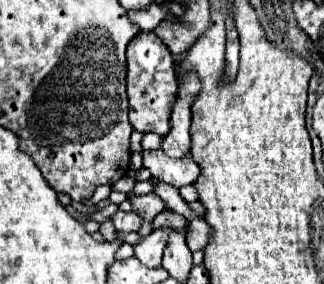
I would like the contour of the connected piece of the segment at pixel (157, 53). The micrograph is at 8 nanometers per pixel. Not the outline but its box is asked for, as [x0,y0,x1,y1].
[127,33,177,137]

